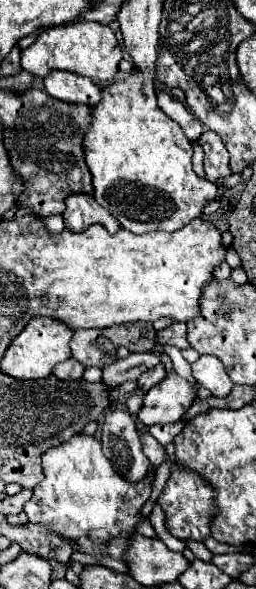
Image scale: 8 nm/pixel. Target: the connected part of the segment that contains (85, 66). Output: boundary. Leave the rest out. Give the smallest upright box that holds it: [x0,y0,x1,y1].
[22,22,122,82]

